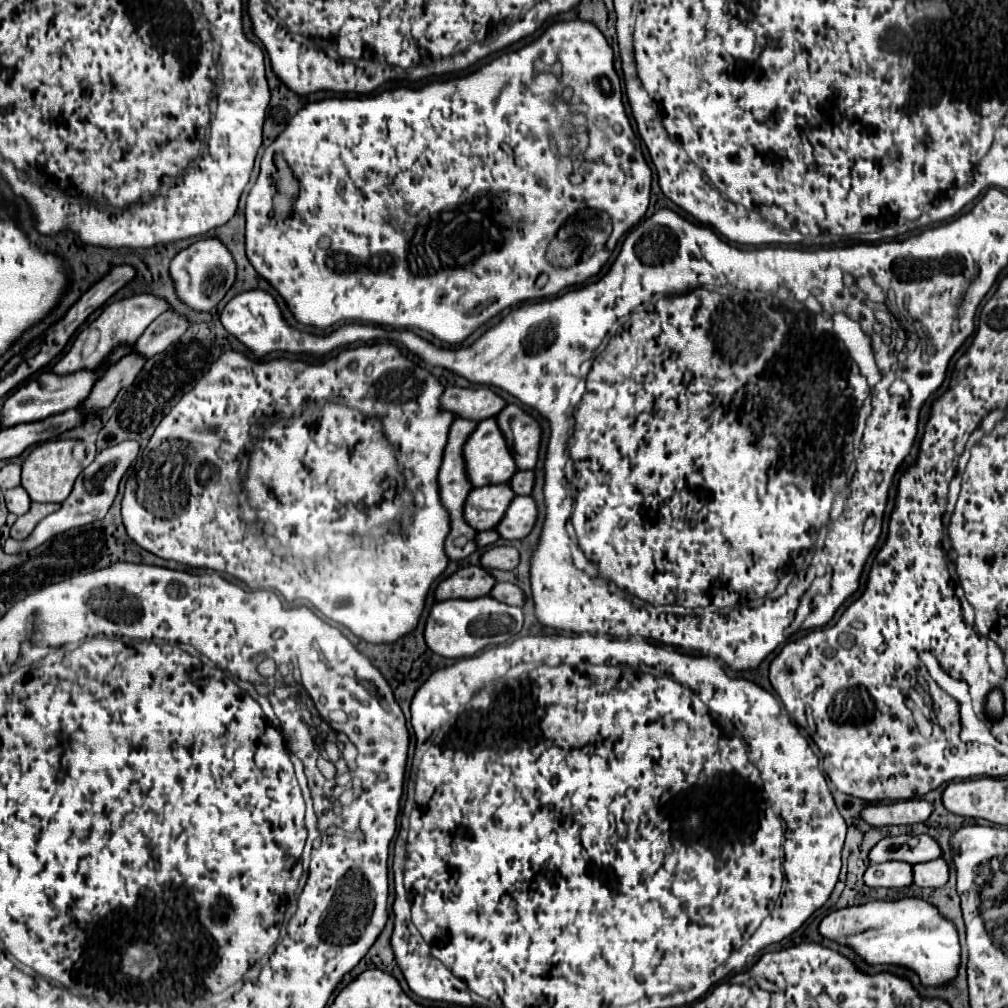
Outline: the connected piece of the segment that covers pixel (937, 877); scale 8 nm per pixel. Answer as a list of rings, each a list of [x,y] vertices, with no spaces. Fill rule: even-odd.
[[[943,858],[915,864],[913,872],[915,872],[913,882],[921,888],[939,888],[939,886],[945,886],[949,880],[949,866]]]

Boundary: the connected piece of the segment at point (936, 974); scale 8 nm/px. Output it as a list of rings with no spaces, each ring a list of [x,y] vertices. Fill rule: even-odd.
[[[921,898],[871,900],[861,906],[841,908],[821,920],[819,932],[827,940],[853,948],[869,966],[895,964],[913,970],[927,988],[947,986],[959,974],[961,946],[957,928],[937,910],[937,906]]]

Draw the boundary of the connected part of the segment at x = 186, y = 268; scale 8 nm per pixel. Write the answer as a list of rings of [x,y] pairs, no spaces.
[[[201,238],[193,242],[189,248],[181,250],[171,260],[171,278],[175,280],[177,294],[183,302],[187,302],[191,308],[209,312],[213,306],[219,304],[219,300],[227,294],[231,284],[235,282],[237,266],[229,252],[229,248],[219,238]]]

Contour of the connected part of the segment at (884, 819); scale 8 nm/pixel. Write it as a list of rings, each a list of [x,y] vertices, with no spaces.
[[[901,800],[893,804],[873,804],[863,808],[861,818],[871,826],[889,826],[889,824],[917,824],[925,822],[933,812],[933,804],[919,800]]]

